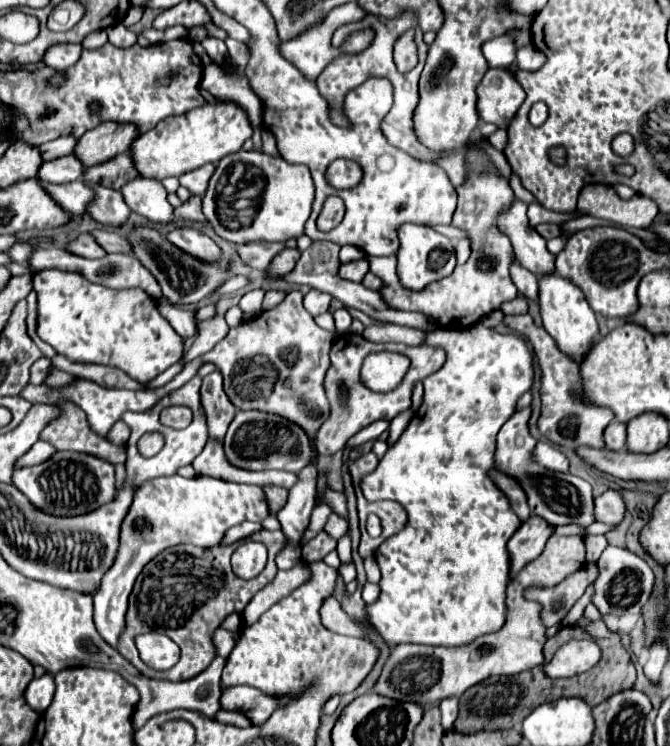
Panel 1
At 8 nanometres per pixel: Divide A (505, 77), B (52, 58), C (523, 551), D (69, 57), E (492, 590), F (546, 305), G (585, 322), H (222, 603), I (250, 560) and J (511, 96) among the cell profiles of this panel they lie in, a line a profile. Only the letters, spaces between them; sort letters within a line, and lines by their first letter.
A J
B D
C
E
F G
H
I

